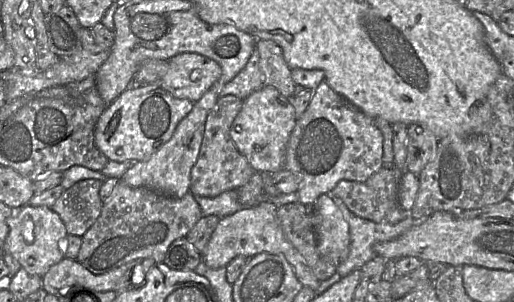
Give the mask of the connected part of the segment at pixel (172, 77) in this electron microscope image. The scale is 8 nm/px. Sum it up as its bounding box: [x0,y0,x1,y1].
[160,53,222,101]

